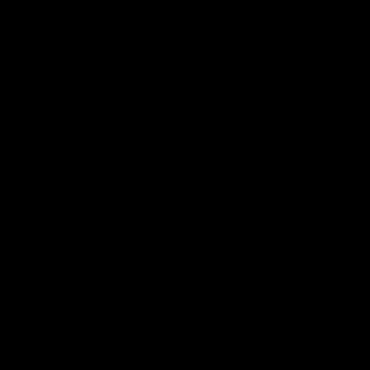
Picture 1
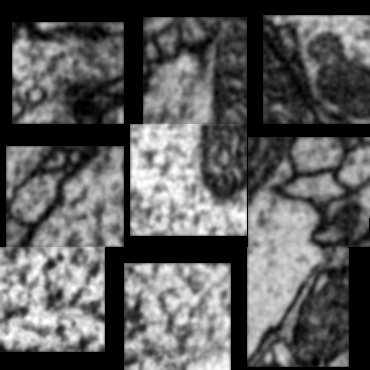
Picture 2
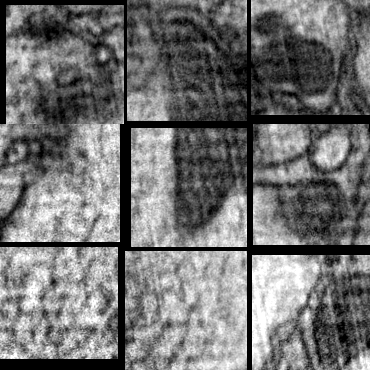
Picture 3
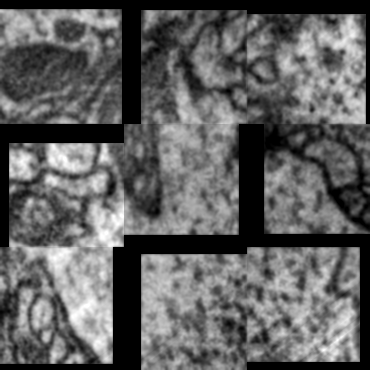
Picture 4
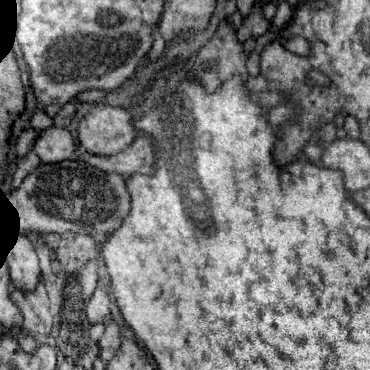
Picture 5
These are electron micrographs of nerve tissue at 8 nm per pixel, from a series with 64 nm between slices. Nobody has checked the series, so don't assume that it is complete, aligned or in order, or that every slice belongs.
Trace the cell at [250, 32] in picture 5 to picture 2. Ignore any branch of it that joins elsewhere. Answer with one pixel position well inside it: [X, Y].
[168, 42]

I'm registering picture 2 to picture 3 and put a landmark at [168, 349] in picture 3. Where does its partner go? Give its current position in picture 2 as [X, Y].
[165, 351]

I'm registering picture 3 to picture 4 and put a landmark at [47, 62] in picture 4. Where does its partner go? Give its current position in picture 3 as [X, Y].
[286, 55]

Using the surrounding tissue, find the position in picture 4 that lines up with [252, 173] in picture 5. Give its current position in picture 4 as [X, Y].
[205, 168]

